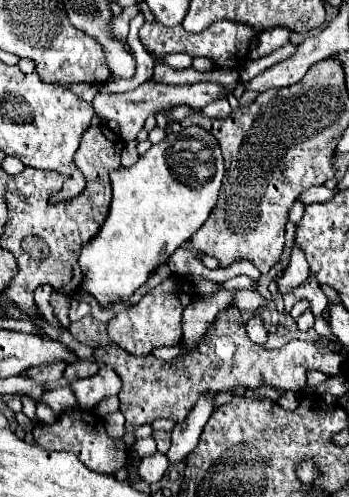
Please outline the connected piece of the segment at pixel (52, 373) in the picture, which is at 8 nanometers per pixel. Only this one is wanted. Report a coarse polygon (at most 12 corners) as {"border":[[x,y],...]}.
{"border":[[54,361],[26,371],[40,383],[64,379],[66,361]]}

